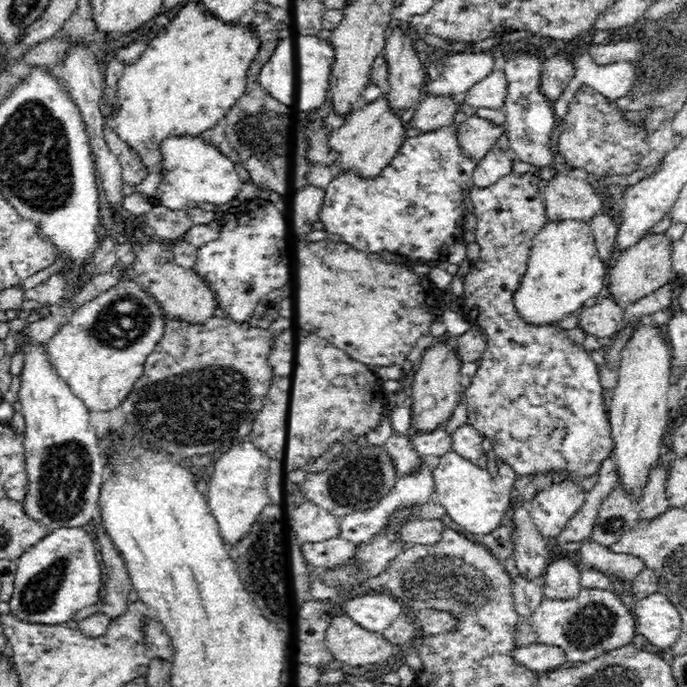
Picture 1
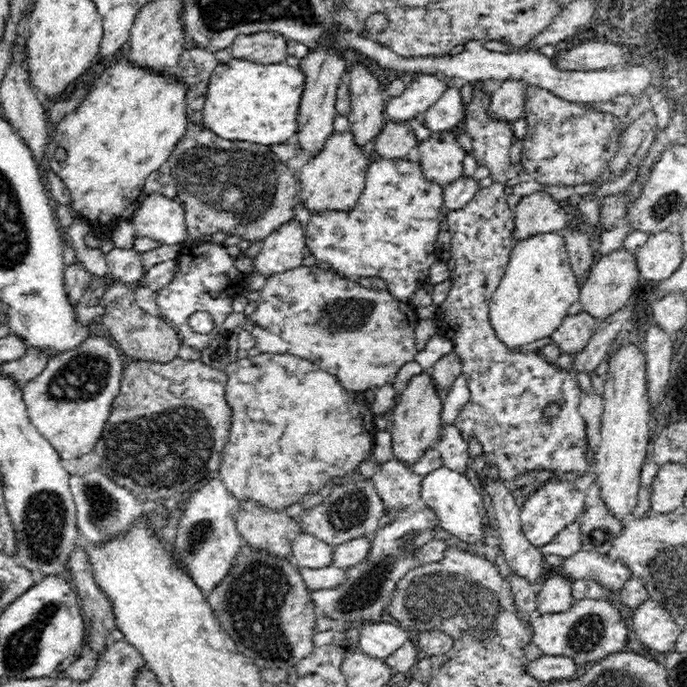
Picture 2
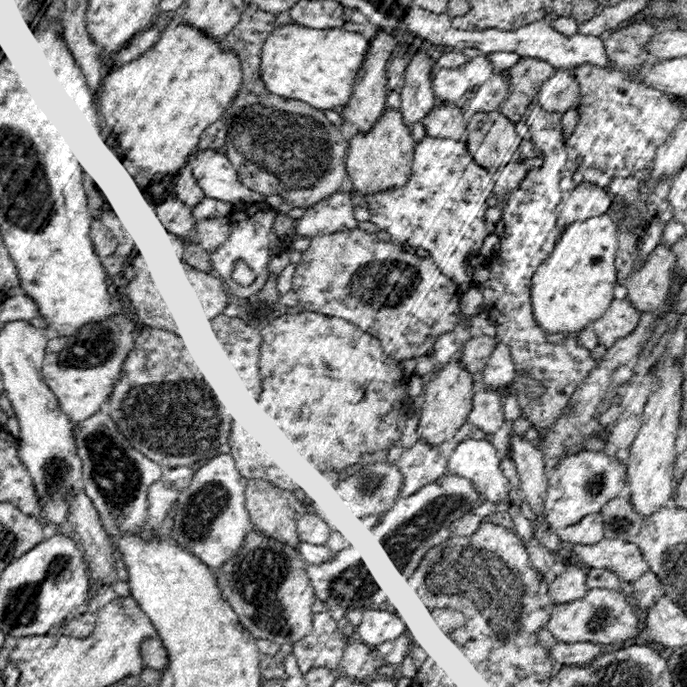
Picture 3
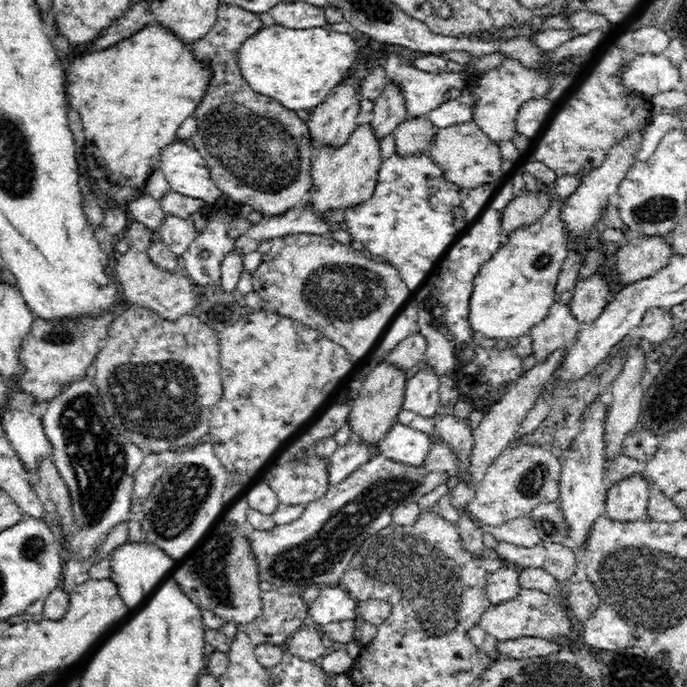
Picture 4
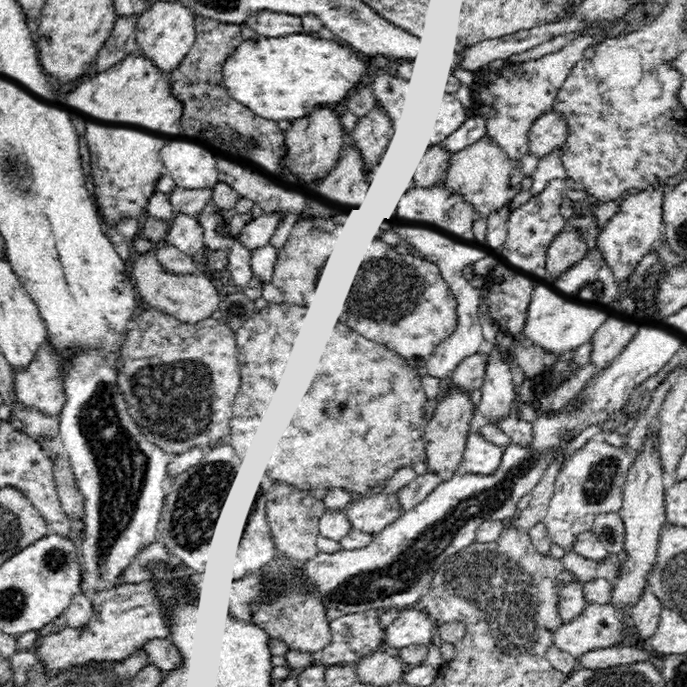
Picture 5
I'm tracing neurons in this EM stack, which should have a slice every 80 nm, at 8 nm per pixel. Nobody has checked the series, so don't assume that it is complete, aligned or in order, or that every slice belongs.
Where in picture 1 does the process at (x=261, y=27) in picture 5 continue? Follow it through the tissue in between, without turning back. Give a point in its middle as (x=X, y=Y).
(x=304, y=16)

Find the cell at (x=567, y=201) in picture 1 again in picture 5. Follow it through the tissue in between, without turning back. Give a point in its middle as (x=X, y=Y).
(x=570, y=246)

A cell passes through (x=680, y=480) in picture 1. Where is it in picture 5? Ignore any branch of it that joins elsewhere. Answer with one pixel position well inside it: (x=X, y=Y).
(x=686, y=502)

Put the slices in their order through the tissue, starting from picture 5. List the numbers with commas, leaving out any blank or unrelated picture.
5, 4, 3, 2, 1

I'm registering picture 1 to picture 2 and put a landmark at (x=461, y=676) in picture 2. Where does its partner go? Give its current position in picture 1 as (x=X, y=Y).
(x=456, y=659)

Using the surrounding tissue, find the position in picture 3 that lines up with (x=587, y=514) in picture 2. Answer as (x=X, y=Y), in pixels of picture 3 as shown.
(x=616, y=497)

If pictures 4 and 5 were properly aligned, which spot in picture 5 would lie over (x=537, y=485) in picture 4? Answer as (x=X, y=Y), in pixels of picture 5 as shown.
(x=602, y=488)

